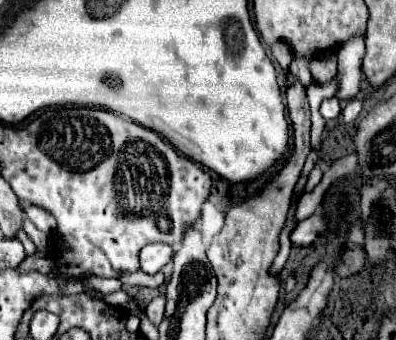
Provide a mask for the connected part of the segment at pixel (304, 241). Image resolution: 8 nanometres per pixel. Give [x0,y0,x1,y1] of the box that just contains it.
[290,214,328,248]

